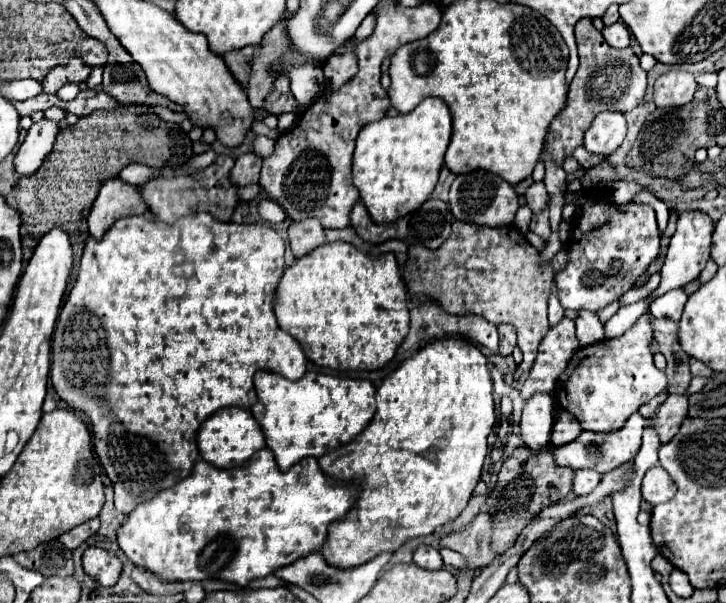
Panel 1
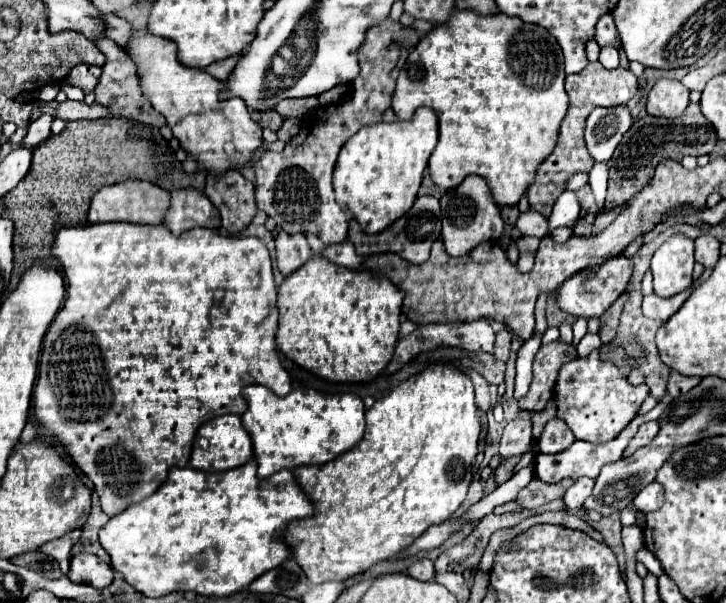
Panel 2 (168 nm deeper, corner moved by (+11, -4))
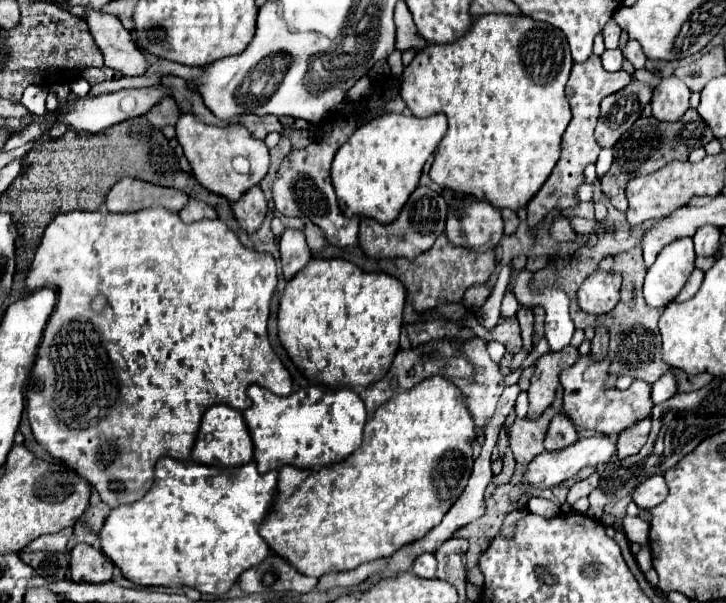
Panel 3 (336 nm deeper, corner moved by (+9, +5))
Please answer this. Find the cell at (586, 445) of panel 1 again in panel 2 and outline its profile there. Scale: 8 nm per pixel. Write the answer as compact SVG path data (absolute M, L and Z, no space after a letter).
M666 393L661 401L650 412L645 415L637 415L631 423L625 427L625 431L621 431L621 435L615 437L615 439L609 441L609 443L597 443L597 445L595 445L595 443L587 443L587 441L575 441L569 449L561 451L561 453L555 453L555 455L543 455L543 453L537 453L537 455L535 455L535 477L541 479L541 481L545 481L545 483L559 483L559 481L565 479L565 477L571 477L571 479L591 477L591 479L595 479L595 477L599 475L599 471L601 471L603 465L607 465L607 463L615 463L615 461L621 459L625 447L627 447L629 441L635 437L635 433L637 433L639 426L643 422L659 419L663 414L665 407L667 407L671 401L671 396Z

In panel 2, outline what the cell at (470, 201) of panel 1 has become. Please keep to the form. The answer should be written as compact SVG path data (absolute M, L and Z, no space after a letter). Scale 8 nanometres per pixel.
M469 175L461 183L461 187L449 189L441 197L441 213L443 213L441 215L441 223L443 223L441 241L445 245L445 251L453 257L467 255L485 241L497 241L505 229L505 223L499 215L499 207L493 203L487 183L477 175Z

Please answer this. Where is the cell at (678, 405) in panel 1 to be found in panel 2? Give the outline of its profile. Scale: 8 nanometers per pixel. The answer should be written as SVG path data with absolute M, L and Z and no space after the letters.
M651 421L651 423L643 423L643 425L639 427L637 435L635 435L635 437L631 439L631 443L627 445L627 449L625 449L623 457L631 457L631 455L633 455L637 449L641 449L641 447L649 445L649 443L653 441L653 437L657 435L657 429L659 429L657 421Z

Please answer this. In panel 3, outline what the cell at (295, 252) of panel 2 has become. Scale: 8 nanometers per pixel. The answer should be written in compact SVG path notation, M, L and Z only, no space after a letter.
M285 228L279 246L281 246L283 276L285 280L289 280L311 260L311 250L307 246L303 230L295 230L295 228Z

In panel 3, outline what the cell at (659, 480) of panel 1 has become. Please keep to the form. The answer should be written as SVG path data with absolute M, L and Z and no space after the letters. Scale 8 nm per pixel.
M657 474L635 488L633 502L639 508L655 508L657 504L661 504L665 500L665 496L667 496L667 484L665 484L663 476Z

